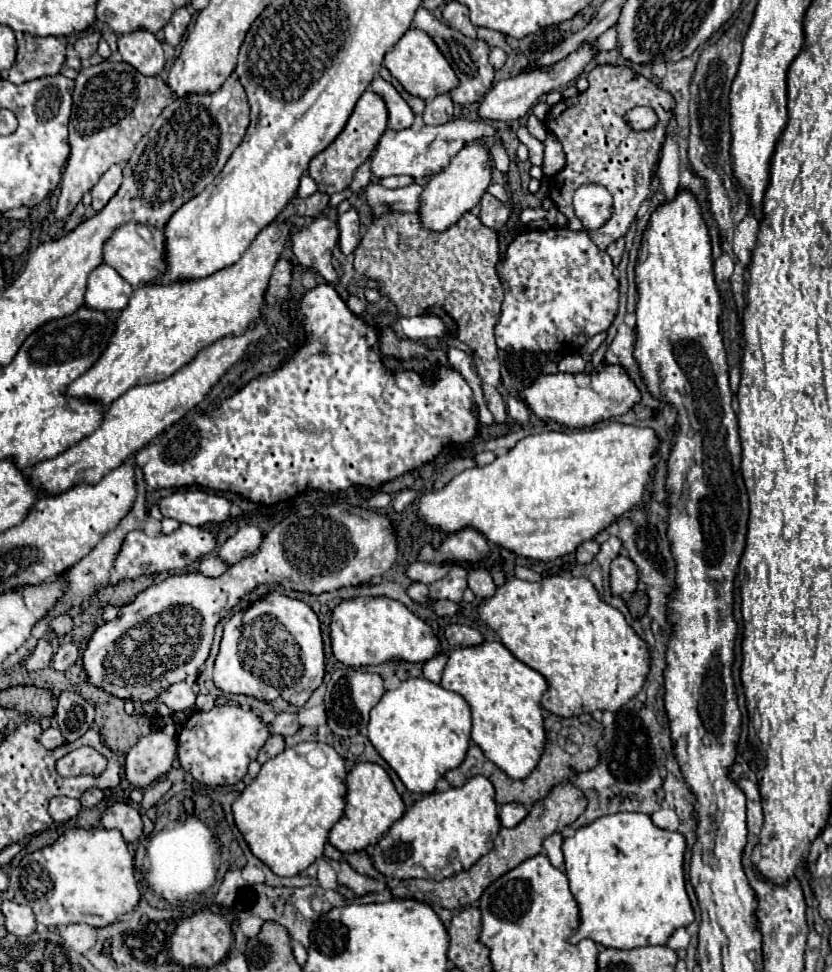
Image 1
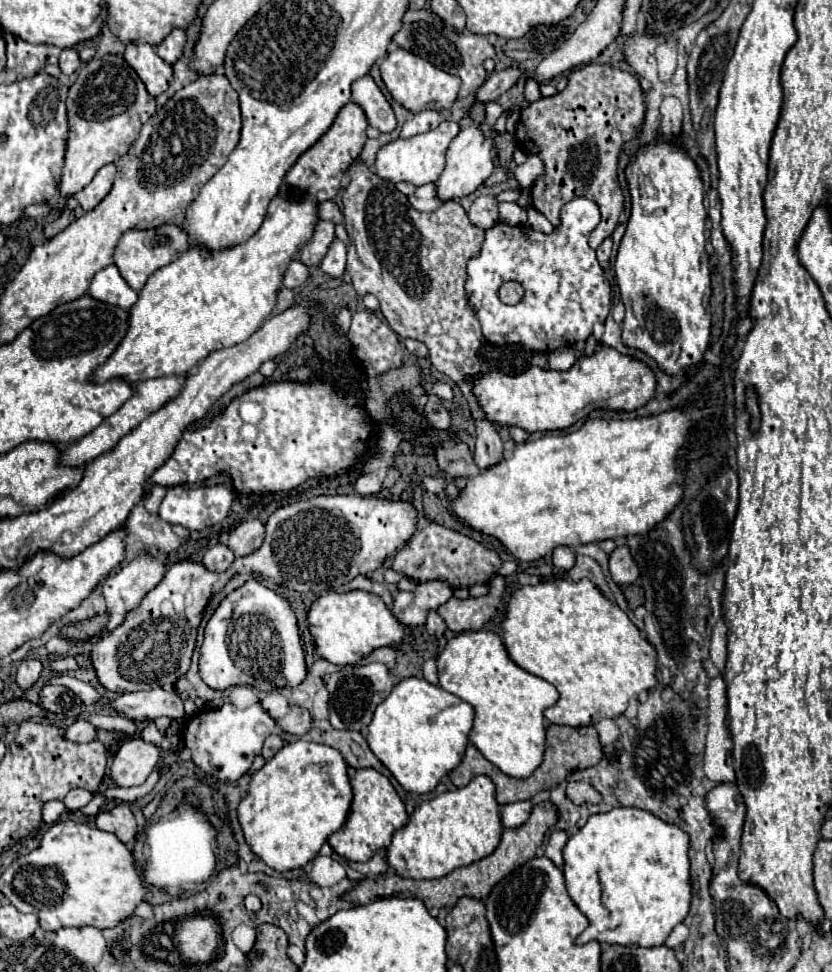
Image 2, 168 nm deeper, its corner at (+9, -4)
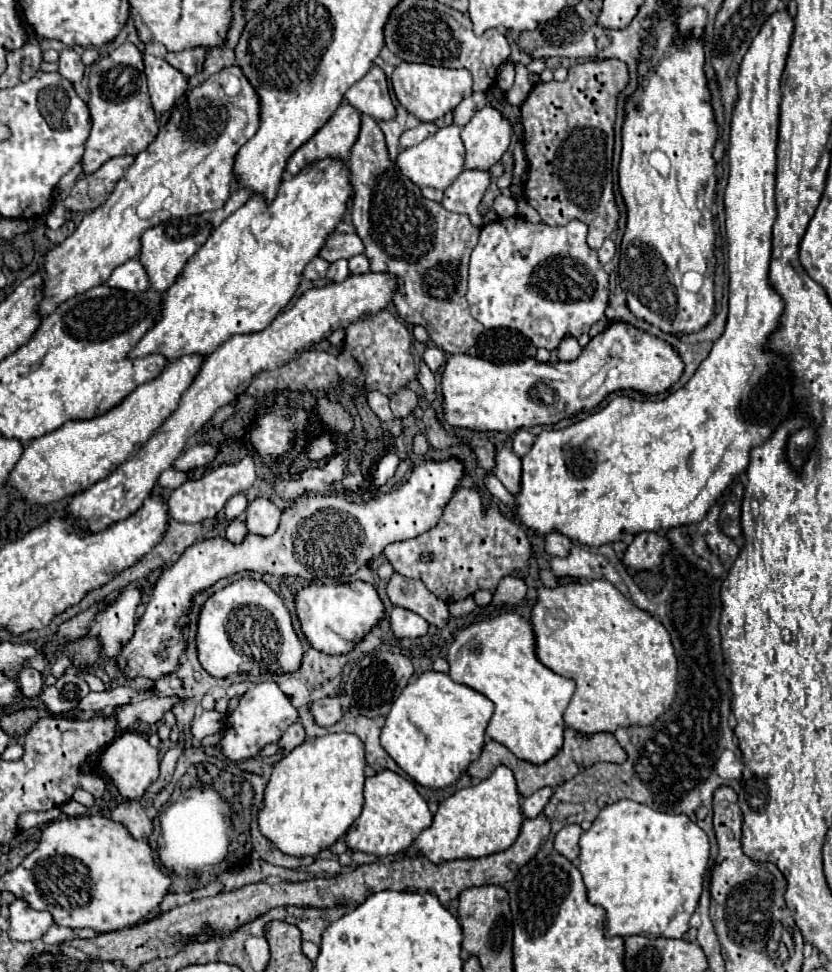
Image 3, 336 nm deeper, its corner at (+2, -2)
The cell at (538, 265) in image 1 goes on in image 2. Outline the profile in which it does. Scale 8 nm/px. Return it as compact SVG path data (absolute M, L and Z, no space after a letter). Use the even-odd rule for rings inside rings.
M577 197L569 201L561 211L561 223L551 233L537 233L525 225L507 225L497 223L495 227L485 231L485 241L477 257L467 261L467 303L475 309L475 317L479 317L483 335L491 343L517 343L533 351L551 353L557 347L569 347L575 341L585 341L595 323L603 323L611 309L611 287L603 275L603 269L595 257L595 251L587 245L589 233L597 227L601 215L599 207L585 199ZM505 281L517 281L523 285L525 295L517 305L505 305L499 299L499 287Z

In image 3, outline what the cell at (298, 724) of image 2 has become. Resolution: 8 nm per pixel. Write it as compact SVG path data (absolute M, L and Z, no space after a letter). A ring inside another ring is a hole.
M338 695L318 699L312 703L310 713L312 713L316 725L322 725L322 727L334 725L342 717L342 699Z

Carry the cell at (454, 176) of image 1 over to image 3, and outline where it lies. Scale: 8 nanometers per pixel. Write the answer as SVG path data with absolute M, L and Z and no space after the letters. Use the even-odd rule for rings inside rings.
M486 105L462 129L462 141L466 147L464 169L488 171L502 159L510 145L510 139L510 123L494 107Z

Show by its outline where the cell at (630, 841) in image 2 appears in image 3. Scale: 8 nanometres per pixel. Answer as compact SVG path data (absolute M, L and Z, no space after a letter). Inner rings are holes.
M630 799L606 805L592 827L580 837L580 873L588 889L588 901L606 909L606 937L652 935L682 939L688 931L688 921L698 905L702 877L708 865L710 845L708 835L686 815L668 815L640 805Z

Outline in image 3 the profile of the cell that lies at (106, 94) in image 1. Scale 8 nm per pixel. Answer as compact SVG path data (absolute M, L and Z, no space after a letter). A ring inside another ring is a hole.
M132 43L120 45L110 55L98 59L92 65L86 105L92 119L92 131L84 145L84 155L82 155L84 175L92 175L108 159L120 155L132 155L132 157L138 155L138 151L144 151L158 133L156 113L148 97L142 53Z

